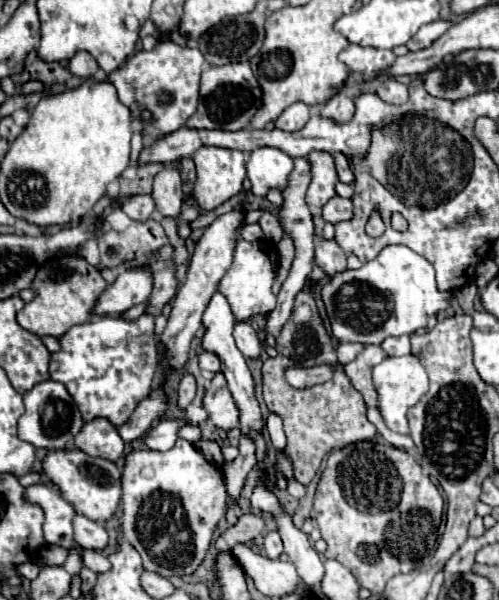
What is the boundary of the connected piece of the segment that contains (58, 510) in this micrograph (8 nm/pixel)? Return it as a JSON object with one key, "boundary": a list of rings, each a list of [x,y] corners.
{"boundary":[[[42,483],[30,485],[24,489],[24,499],[28,503],[36,503],[44,511],[44,525],[46,527],[46,543],[72,547],[72,515],[76,515],[74,507],[62,499],[60,491]]]}

